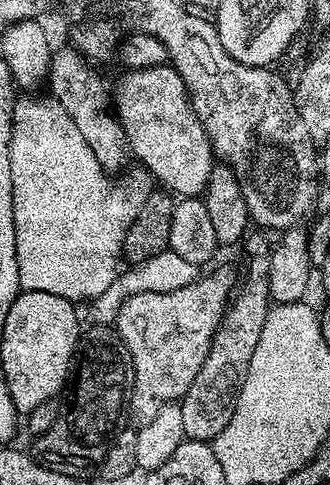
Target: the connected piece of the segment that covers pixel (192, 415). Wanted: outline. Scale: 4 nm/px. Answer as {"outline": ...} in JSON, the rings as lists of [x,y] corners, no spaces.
{"outline":[[[252,232],[245,237],[243,246],[250,258],[246,262],[242,278],[240,280],[239,277],[237,290],[224,310],[218,332],[211,341],[201,371],[179,403],[182,408],[182,428],[187,441],[209,443],[223,434],[234,414],[241,384],[245,382],[251,357],[261,339],[262,327],[270,309],[268,274],[271,245],[269,242],[267,244],[262,235]]]}

